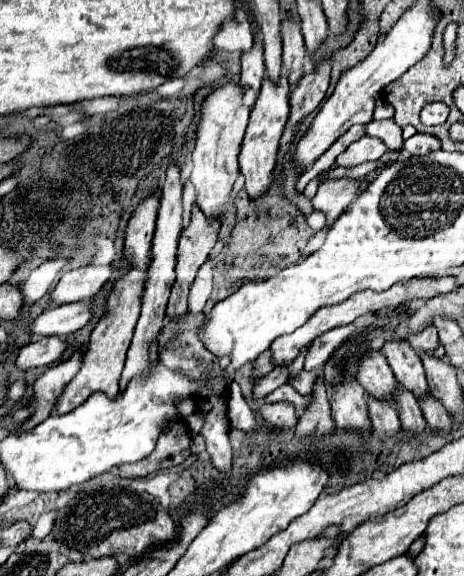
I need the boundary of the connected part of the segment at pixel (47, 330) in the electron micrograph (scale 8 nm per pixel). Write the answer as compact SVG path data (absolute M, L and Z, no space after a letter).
M72 302L48 308L30 326L34 336L66 336L84 328L92 320L88 302Z

